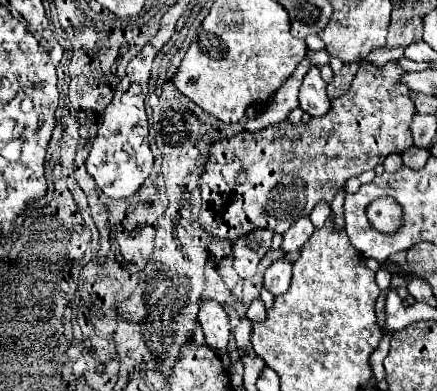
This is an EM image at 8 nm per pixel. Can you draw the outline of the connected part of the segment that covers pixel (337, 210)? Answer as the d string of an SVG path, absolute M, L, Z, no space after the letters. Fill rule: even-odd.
M345 187L341 188L339 192L335 195L334 200L331 202L331 214L333 215L333 220L335 227L341 229L345 225L343 204L346 196Z

